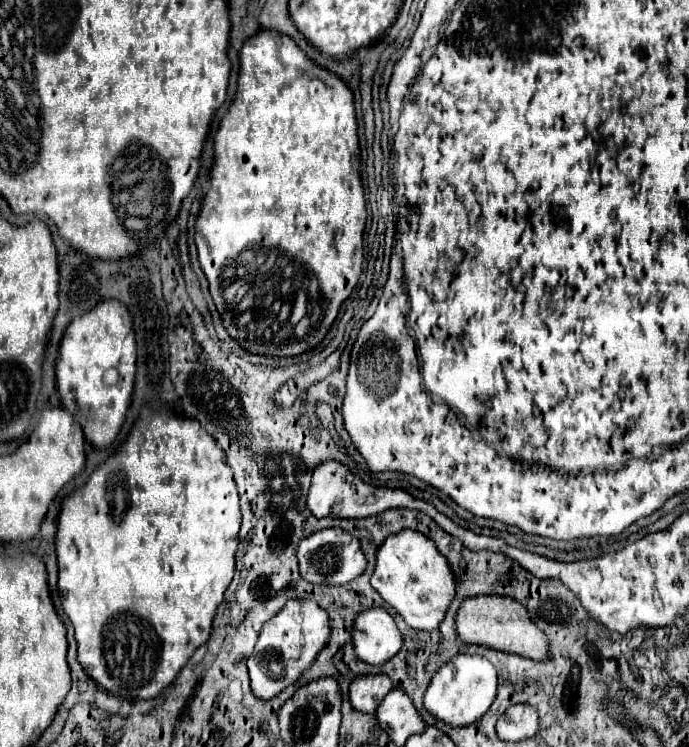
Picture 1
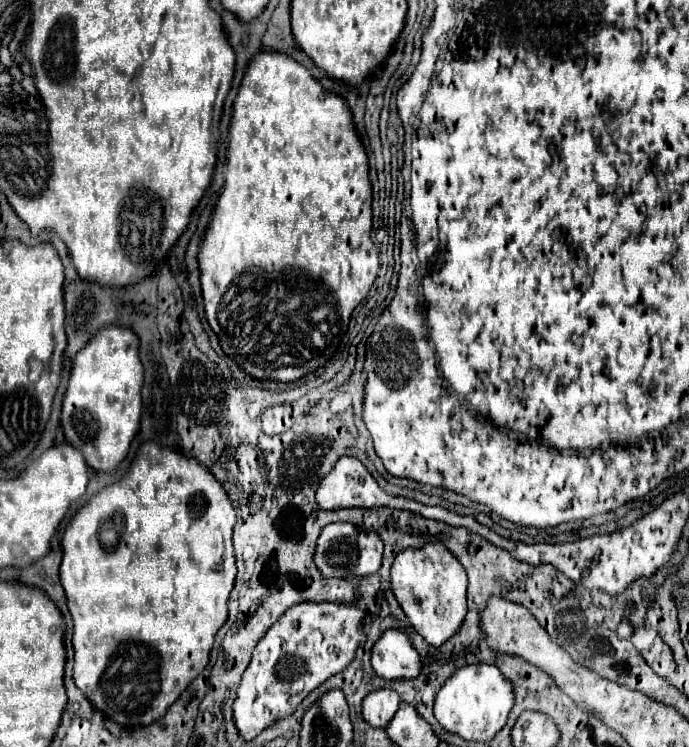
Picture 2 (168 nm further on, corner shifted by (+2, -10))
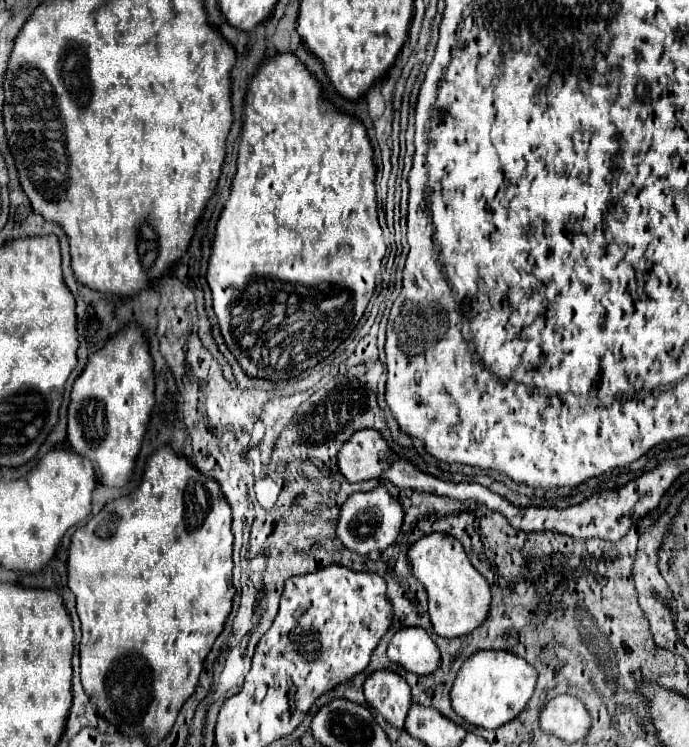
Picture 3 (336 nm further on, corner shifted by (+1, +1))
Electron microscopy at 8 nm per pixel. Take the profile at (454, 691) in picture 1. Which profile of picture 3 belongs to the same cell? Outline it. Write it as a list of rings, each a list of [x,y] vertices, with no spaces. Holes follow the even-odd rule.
[[[478,651],[460,667],[452,689],[452,709],[468,723],[484,729],[498,729],[514,719],[530,701],[536,685],[536,671],[526,659],[508,651]]]

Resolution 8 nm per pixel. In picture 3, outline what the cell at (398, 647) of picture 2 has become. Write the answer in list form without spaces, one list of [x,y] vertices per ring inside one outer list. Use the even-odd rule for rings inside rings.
[[[402,627],[396,631],[388,645],[388,657],[392,663],[416,675],[432,673],[440,665],[436,643],[420,627]]]

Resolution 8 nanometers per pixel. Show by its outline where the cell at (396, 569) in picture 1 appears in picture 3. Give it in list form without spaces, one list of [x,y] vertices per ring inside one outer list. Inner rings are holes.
[[[430,533],[408,549],[412,575],[428,593],[428,615],[434,633],[440,637],[462,637],[472,633],[488,615],[490,585],[472,567],[460,541],[446,533]]]

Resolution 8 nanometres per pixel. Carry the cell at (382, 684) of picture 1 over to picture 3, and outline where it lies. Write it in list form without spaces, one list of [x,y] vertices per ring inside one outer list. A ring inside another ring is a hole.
[[[388,669],[372,673],[364,683],[364,697],[368,705],[380,713],[388,723],[402,729],[408,707],[412,705],[410,687],[406,681]]]

